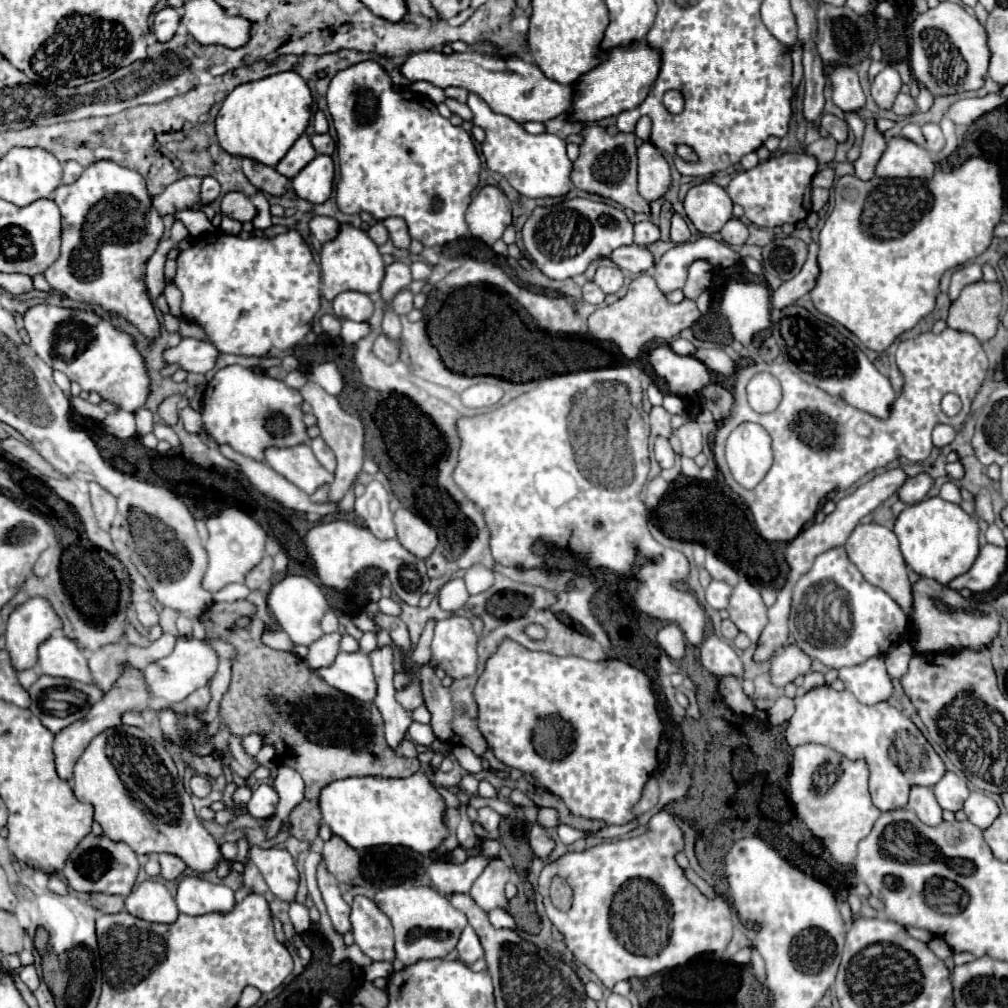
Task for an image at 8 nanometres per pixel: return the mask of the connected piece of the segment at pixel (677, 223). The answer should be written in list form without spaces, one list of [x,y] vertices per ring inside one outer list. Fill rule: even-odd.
[[[672,215],[672,227],[670,227],[670,239],[674,243],[684,243],[690,239],[690,231],[686,221],[680,215]]]

